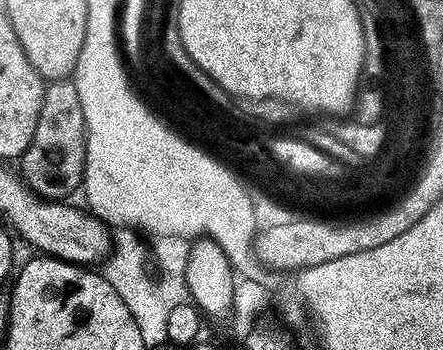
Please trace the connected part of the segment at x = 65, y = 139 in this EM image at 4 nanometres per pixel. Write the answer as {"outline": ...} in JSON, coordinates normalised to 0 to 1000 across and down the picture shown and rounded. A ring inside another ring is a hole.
{"outline":[[[163,223],[124,226],[104,246],[97,266],[97,300],[88,311],[88,357],[79,357],[79,391],[70,391],[70,414],[47,440],[43,457],[45,509],[74,549],[95,569],[138,574],[165,543],[185,531],[192,506],[192,337],[187,300],[178,300],[178,254]]]}

